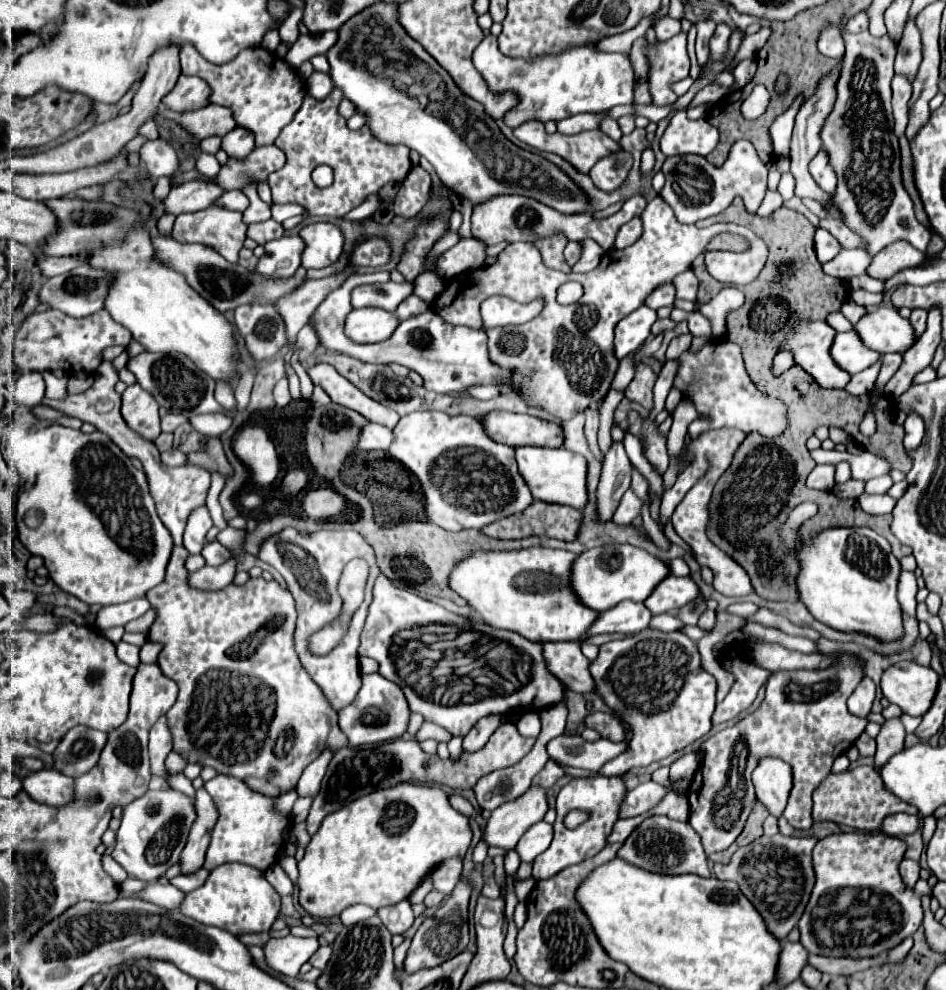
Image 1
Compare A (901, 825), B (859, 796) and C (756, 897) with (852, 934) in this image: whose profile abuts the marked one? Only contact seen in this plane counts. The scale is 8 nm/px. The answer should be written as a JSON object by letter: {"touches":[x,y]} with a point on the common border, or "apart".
{"A":{"touches":[891,835]},"B":{"touches":[862,831]},"C":{"touches":[813,884]}}

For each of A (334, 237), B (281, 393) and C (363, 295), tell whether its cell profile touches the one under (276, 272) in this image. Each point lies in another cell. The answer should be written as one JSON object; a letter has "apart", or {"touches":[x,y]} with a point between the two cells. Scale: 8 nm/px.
{"A":{"touches":[303,248]},"B":"apart","C":"apart"}

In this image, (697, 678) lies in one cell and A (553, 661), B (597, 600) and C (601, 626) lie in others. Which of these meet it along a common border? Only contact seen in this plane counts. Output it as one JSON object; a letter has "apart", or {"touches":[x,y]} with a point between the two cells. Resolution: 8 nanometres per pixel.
{"A":{"touches":[591,676]},"B":"apart","C":{"touches":[637,632]}}

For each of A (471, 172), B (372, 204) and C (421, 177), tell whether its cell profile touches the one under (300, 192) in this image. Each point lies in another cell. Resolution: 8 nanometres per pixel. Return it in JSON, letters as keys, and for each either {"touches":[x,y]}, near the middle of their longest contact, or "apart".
{"A":{"touches":[383,142]},"B":{"touches":[359,204]},"C":{"touches":[407,174]}}

